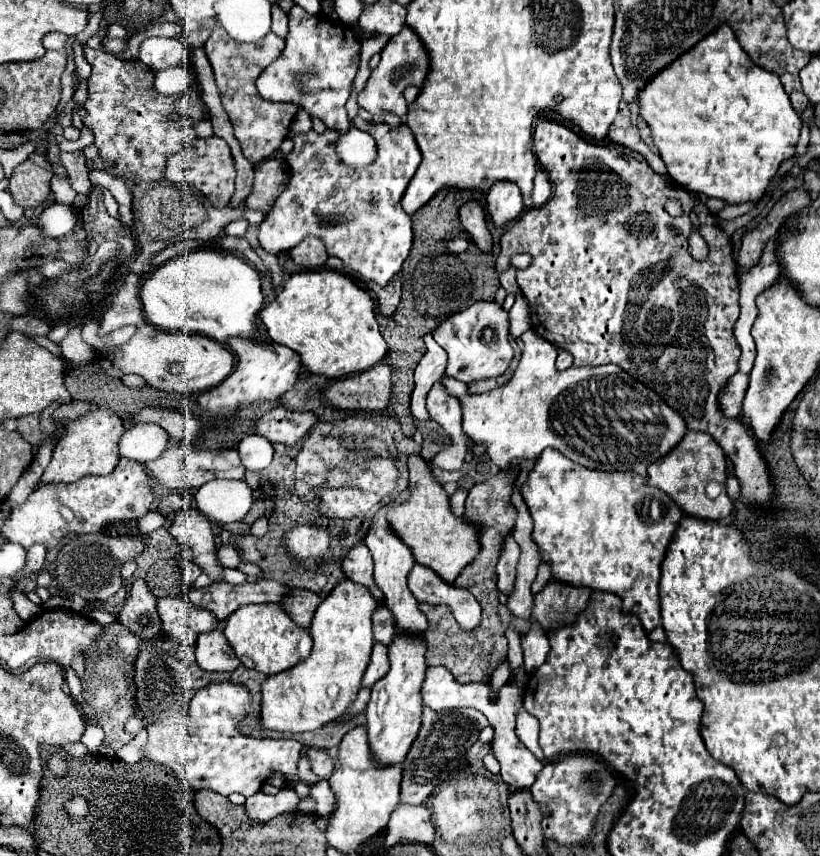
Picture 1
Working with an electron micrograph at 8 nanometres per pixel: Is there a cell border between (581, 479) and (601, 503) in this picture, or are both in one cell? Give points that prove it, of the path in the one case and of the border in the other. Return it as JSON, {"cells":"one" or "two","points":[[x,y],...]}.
{"cells":"one","points":[[596,489]]}

